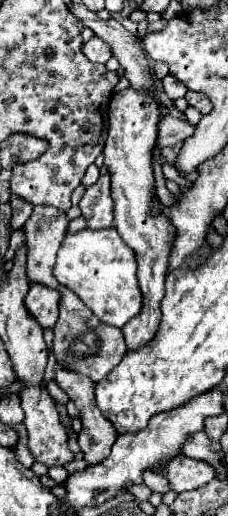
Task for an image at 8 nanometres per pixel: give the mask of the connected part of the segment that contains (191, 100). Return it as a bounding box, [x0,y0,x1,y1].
[186,90,212,114]

